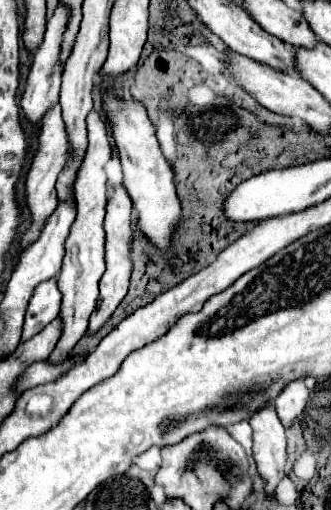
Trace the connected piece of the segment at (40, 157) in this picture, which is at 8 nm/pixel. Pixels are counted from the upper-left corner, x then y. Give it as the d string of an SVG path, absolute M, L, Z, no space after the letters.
M53 105L47 115L43 117L43 127L41 127L41 135L39 135L39 149L33 157L33 165L29 169L27 181L25 181L25 191L27 191L27 207L33 213L33 223L31 227L25 231L25 237L21 241L21 247L27 247L35 235L39 235L39 229L43 227L43 221L47 219L47 215L51 211L55 211L57 205L57 191L55 191L55 183L59 173L67 167L67 163L71 161L71 141L65 129L65 121L61 117L61 105Z

